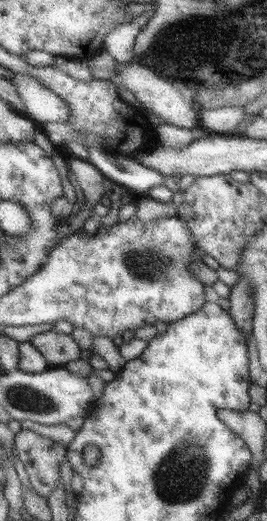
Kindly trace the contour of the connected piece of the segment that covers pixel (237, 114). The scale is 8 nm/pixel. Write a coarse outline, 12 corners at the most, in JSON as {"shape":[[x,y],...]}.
{"shape":[[245,106],[200,111],[199,127],[229,135],[246,119]]}

